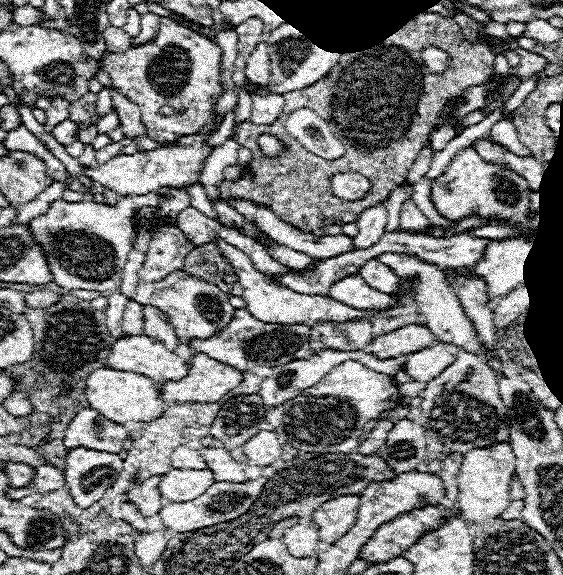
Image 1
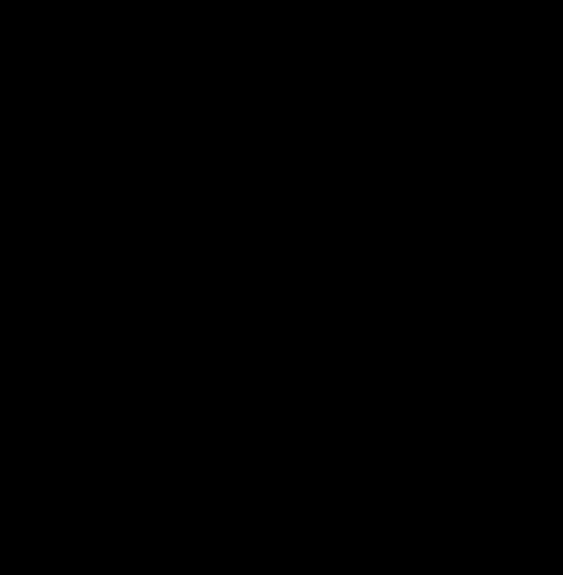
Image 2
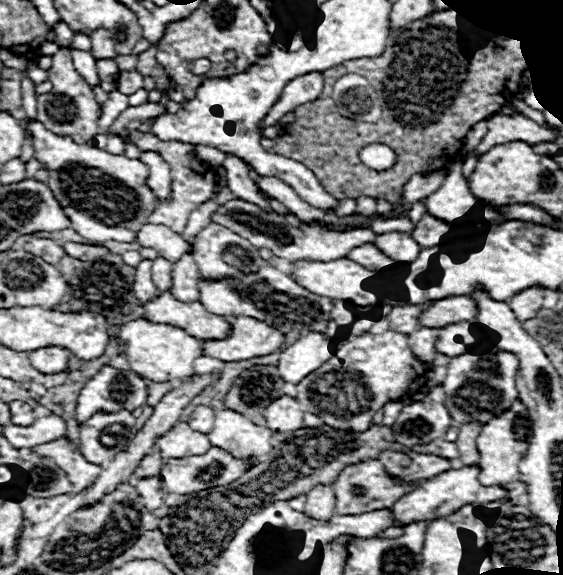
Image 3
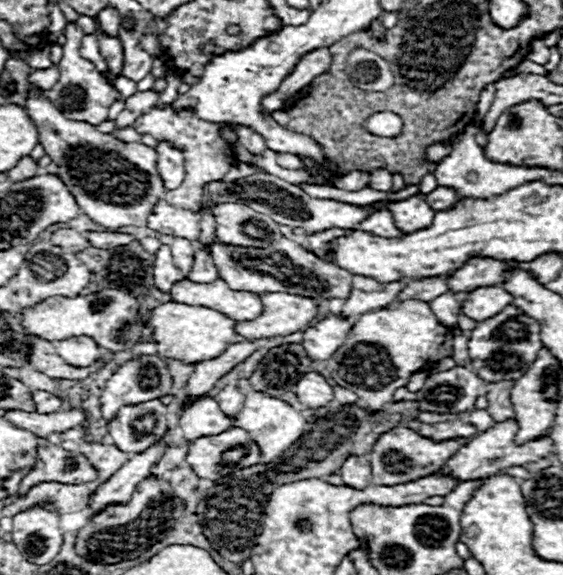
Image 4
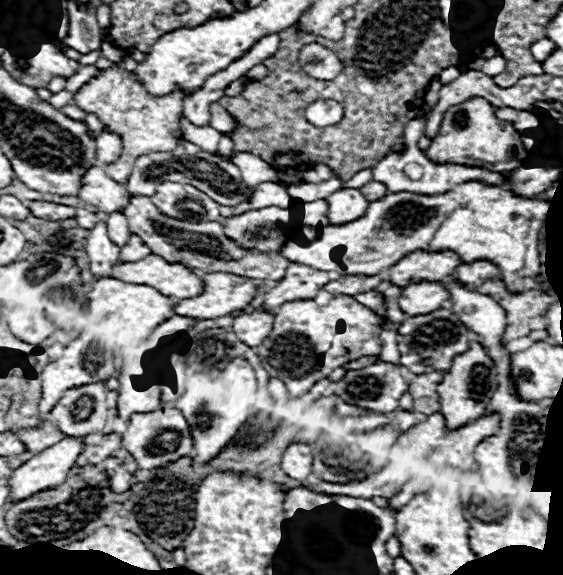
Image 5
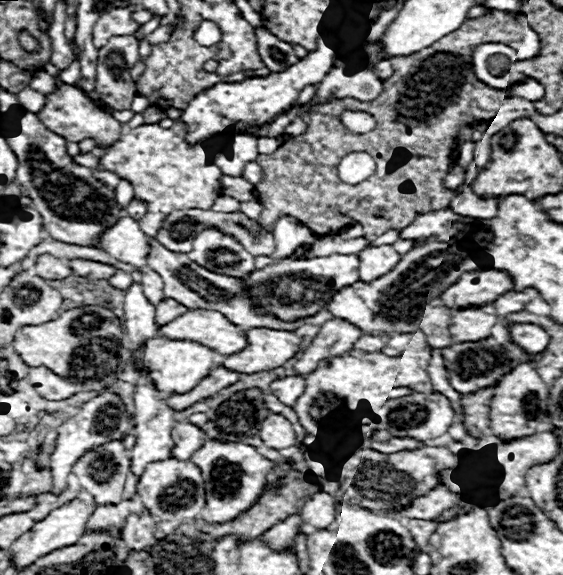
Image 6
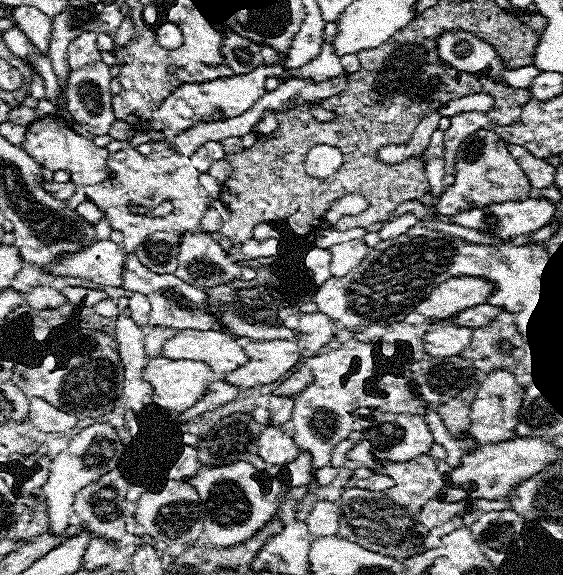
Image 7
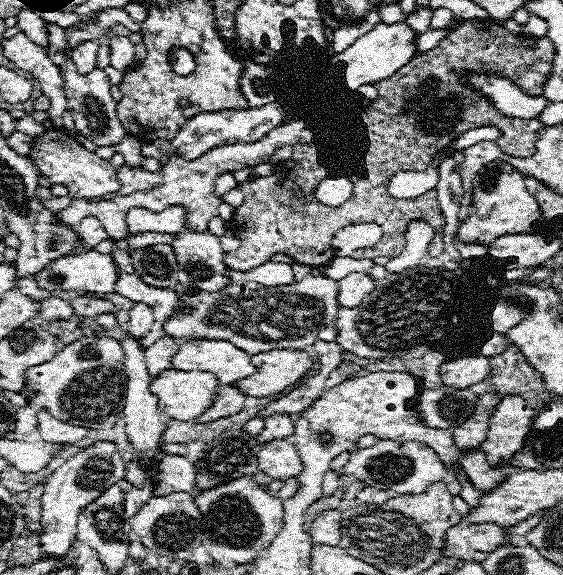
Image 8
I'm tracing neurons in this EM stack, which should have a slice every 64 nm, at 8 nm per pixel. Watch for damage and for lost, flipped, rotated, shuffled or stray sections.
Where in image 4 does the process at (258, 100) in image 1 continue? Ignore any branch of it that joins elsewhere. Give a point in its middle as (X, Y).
(314, 65)

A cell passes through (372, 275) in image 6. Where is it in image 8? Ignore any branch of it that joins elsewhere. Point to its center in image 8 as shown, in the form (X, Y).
(356, 287)

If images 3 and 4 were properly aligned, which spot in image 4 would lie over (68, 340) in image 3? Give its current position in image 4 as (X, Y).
(94, 327)

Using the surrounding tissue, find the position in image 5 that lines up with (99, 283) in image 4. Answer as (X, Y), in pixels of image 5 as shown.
(34, 252)

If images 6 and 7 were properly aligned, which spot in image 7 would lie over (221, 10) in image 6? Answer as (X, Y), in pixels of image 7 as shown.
(182, 13)

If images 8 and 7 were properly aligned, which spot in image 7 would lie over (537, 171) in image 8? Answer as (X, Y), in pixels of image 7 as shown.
(521, 140)

